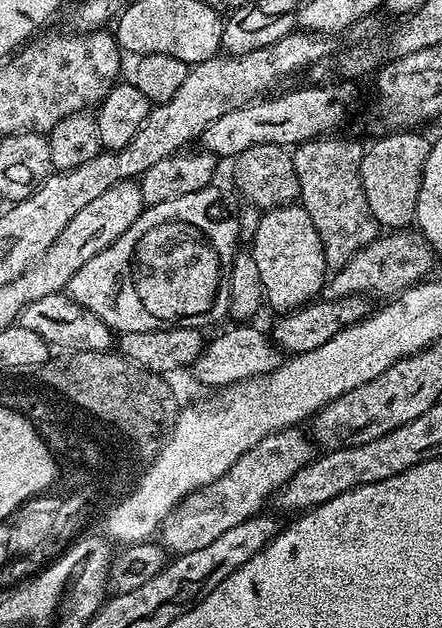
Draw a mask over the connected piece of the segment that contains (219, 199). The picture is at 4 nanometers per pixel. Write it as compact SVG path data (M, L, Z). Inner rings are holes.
M209 186L196 190L192 194L185 194L184 197L173 198L172 201L143 208L140 218L136 218L136 222L132 222L132 226L128 226L128 230L124 230L124 234L120 234L116 242L112 242L112 246L100 250L96 258L88 258L88 262L84 262L84 266L80 266L76 274L72 274L68 295L80 306L92 310L96 318L100 318L118 334L132 330L168 330L180 326L205 329L206 324L214 324L222 319L225 321L228 316L228 278L232 270L234 253L240 248L238 238L240 200L233 191L225 192L224 189L216 187ZM164 218L172 218L172 220L180 218L182 222L186 222L188 230L204 230L212 238L212 246L208 246L212 250L210 252L212 258L208 262L206 260L200 262L198 272L194 274L184 272L186 284L184 282L174 284L174 290L178 294L172 294L172 286L168 286L170 294L164 294L162 290L160 296L168 300L168 308L172 304L170 300L176 300L174 308L178 308L180 312L154 312L154 318L152 318L152 316L146 316L146 312L142 310L142 296L146 298L146 290L150 290L150 296L152 296L156 286L140 286L140 302L138 302L134 286L130 284L130 280L134 280L134 274L132 274L134 266L138 262L136 248L132 244L144 234L144 230L152 228ZM188 286L190 286L190 294L186 294Z

